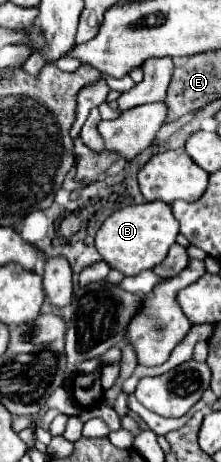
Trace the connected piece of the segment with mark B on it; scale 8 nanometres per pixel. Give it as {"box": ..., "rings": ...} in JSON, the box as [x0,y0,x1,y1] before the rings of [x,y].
{"box":[95,201,179,275],"rings":[[[151,201],[141,205],[127,205],[117,209],[95,235],[95,247],[101,259],[111,267],[121,271],[123,275],[137,275],[145,269],[153,269],[165,257],[169,247],[175,243],[175,235],[179,233],[179,223],[175,221],[171,207],[163,201]]]}

